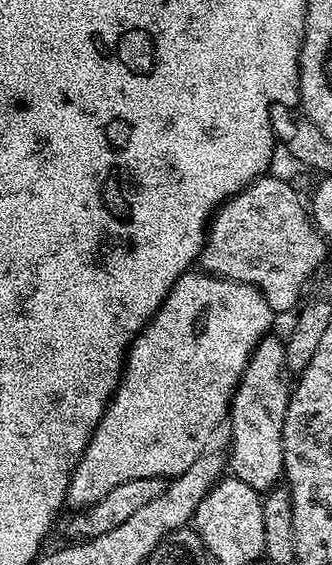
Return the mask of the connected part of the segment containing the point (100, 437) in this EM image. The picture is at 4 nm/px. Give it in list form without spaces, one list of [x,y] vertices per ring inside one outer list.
[[[200,270],[185,271],[183,276],[176,277],[174,286],[168,292],[168,297],[161,300],[159,308],[155,309],[151,321],[145,324],[144,329],[136,333],[136,339],[131,341],[126,353],[126,359],[122,364],[122,375],[120,384],[114,389],[114,395],[108,401],[104,416],[96,421],[94,434],[89,436],[86,450],[80,457],[78,466],[73,468],[70,479],[66,484],[66,504],[72,510],[83,510],[88,508],[98,498],[106,498],[114,486],[122,486],[122,482],[130,482],[134,478],[171,478],[180,476],[189,468],[194,458],[198,458],[209,447],[208,436],[216,432],[216,427],[220,423],[225,423],[232,406],[232,396],[236,393],[236,388],[240,384],[242,374],[246,370],[248,360],[252,357],[252,352],[258,346],[258,342],[269,335],[274,313],[272,307],[266,302],[266,298],[254,286],[243,284],[237,280],[222,280],[218,276],[209,276]]]

